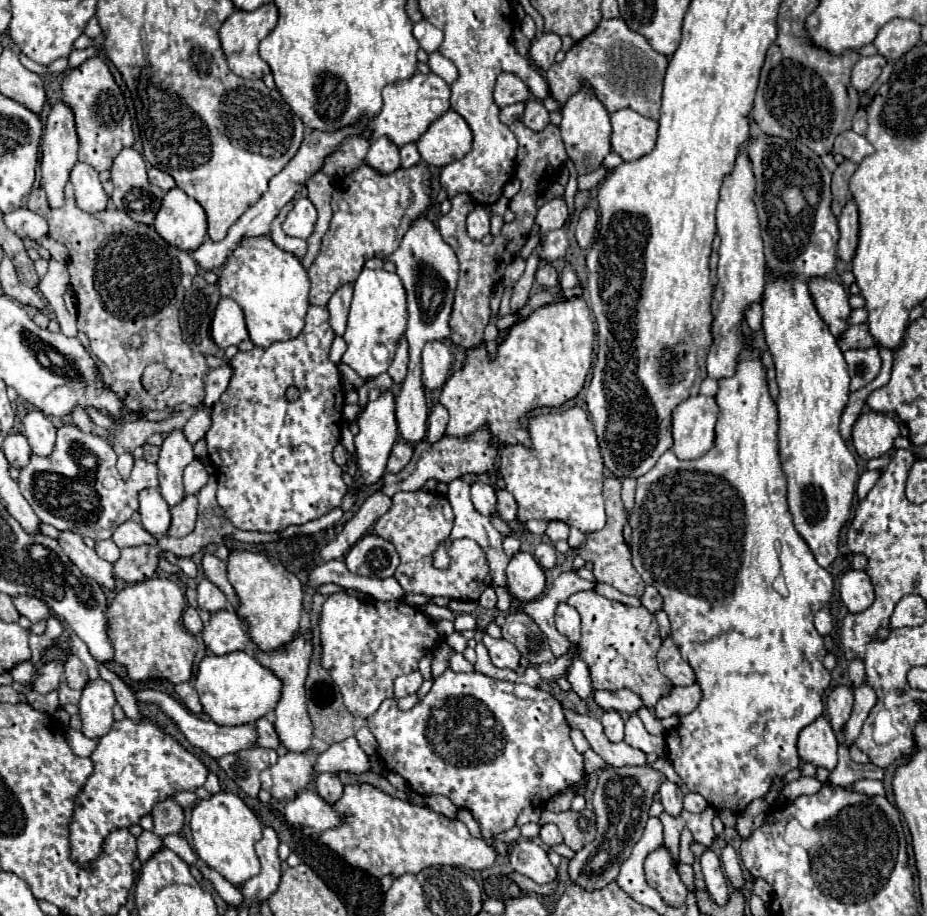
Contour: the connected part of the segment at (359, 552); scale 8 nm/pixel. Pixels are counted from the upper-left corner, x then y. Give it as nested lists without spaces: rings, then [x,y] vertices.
[[[366,534],[346,554],[346,566],[350,572],[370,578],[388,578],[400,564],[400,556],[392,542]]]

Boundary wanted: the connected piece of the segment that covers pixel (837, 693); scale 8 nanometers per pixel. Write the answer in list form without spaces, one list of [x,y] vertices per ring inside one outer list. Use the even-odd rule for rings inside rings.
[[[838,686],[826,700],[826,708],[830,714],[830,724],[838,736],[842,736],[842,726],[846,726],[852,710],[852,690],[846,686]]]

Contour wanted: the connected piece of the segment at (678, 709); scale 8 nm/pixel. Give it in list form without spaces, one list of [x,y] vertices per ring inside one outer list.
[[[692,684],[692,686],[676,686],[668,696],[660,698],[658,704],[654,706],[652,714],[662,720],[662,718],[668,718],[668,716],[684,716],[684,714],[690,714],[698,702],[702,700],[702,690],[698,684]]]

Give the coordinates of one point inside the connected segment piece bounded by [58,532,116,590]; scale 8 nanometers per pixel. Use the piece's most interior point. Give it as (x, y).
(87, 560)

